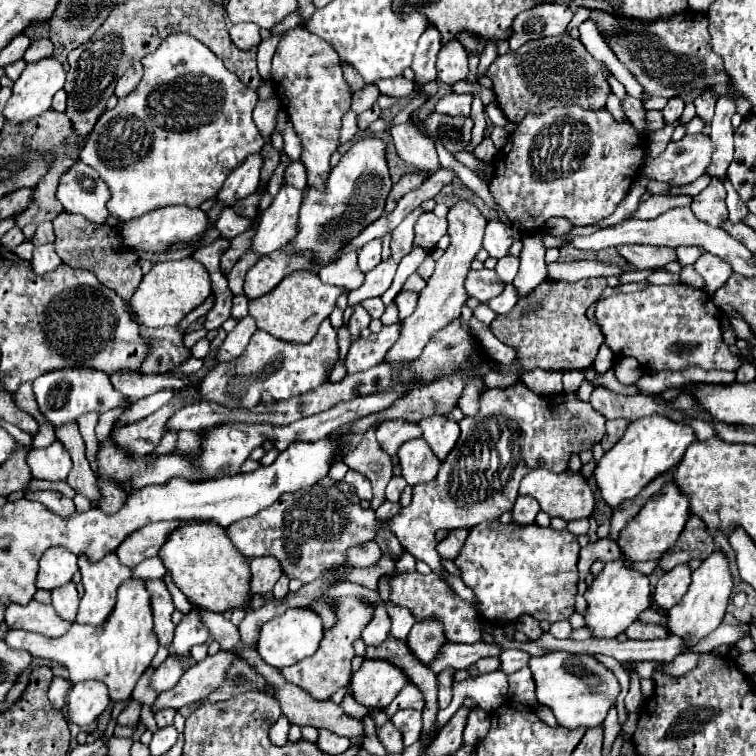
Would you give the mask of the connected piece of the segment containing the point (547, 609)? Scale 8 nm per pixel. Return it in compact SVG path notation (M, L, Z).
M496 520L470 530L454 564L462 570L464 584L474 590L484 620L509 624L515 623L520 614L532 614L536 620L558 622L574 612L578 552L578 536L568 530L542 528L538 524L503 524Z

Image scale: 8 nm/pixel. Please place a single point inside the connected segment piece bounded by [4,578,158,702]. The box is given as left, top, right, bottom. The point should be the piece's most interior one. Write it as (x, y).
(117, 653)

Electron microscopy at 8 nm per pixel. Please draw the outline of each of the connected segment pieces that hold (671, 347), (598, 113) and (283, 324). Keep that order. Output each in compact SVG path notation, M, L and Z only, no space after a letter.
M688 284L670 286L646 286L644 290L632 294L618 294L596 304L596 316L600 320L600 330L604 342L612 348L616 358L632 356L644 368L652 370L686 370L690 366L700 366L704 370L738 370L740 360L728 350L720 334L720 310L700 288Z
M576 104L576 106L568 106L568 108L552 108L552 110L544 112L544 114L528 114L528 118L524 118L524 122L518 124L516 132L510 134L506 146L504 146L504 148L496 154L496 158L494 158L494 168L496 168L496 172L494 172L494 180L492 180L492 184L490 184L490 192L492 192L494 200L496 200L496 204L506 212L506 216L508 216L512 222L518 220L518 222L522 224L522 230L526 230L526 232L540 230L540 228L544 226L544 222L546 222L548 218L552 218L552 216L564 216L564 218L568 218L574 226L596 224L596 222L608 218L608 216L616 210L616 206L624 200L624 196L626 196L626 192L628 192L632 180L638 176L638 170L640 170L640 166L642 166L642 160L644 160L646 152L648 152L648 144L646 144L644 136L634 128L634 124L632 124L632 122L616 122L614 116L612 116L606 108L604 108L604 110L584 110L582 106Z
M310 270L292 272L288 278L284 278L272 292L250 300L250 316L256 320L256 326L280 340L288 342L310 342L324 318L328 318L336 306L336 298L342 296L346 290L338 286L328 286L320 282L318 274L312 274Z

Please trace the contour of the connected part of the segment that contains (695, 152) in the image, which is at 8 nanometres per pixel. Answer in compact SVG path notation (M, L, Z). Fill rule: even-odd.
M686 134L678 142L668 142L660 156L646 158L640 172L652 180L682 186L700 178L708 162L712 162L712 138L706 134Z

